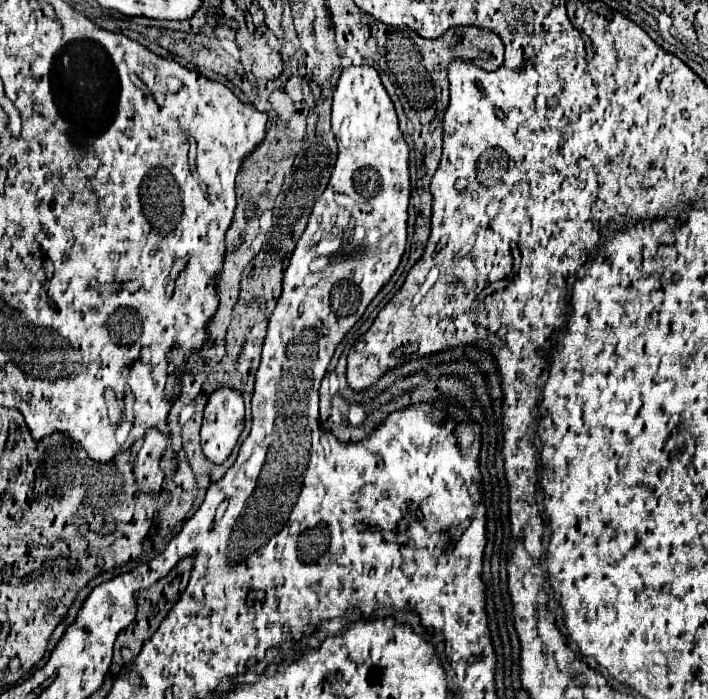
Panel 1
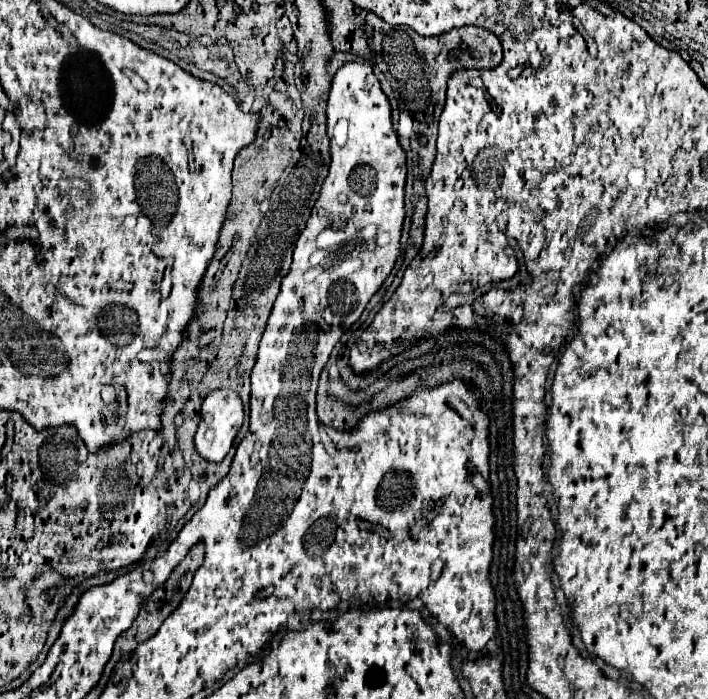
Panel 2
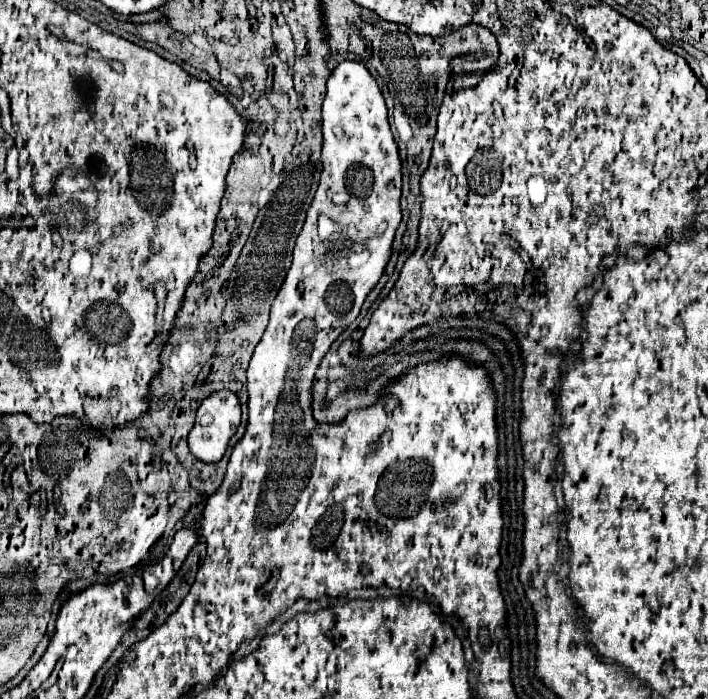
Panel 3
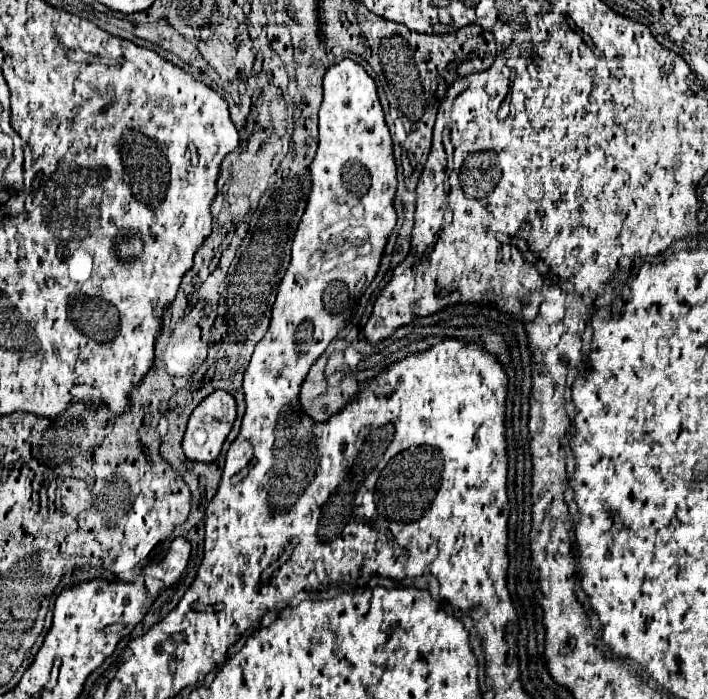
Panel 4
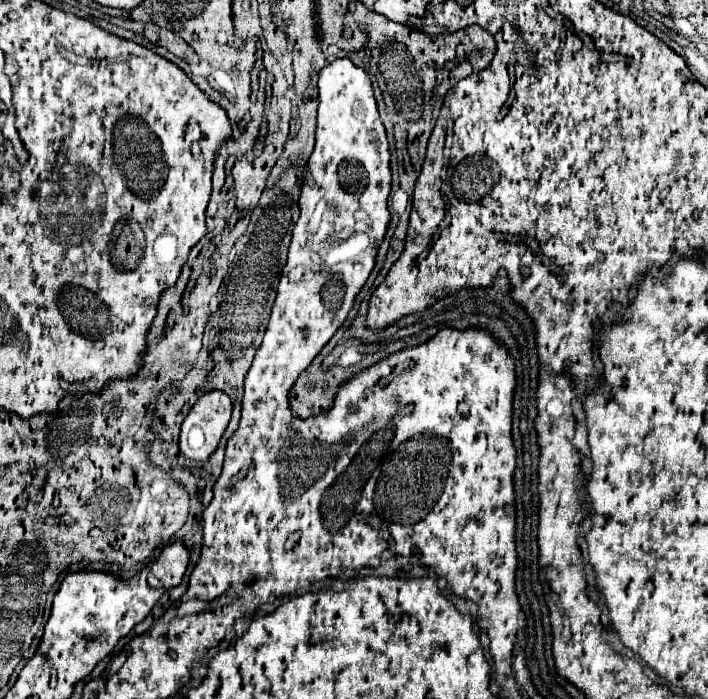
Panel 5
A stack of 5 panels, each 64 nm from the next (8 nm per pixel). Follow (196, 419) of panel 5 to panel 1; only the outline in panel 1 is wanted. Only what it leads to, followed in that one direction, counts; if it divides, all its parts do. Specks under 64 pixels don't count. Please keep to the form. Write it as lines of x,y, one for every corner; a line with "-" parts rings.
218,388
206,408
202,422
202,450
208,460
222,464
234,450
244,430
244,398
232,388

